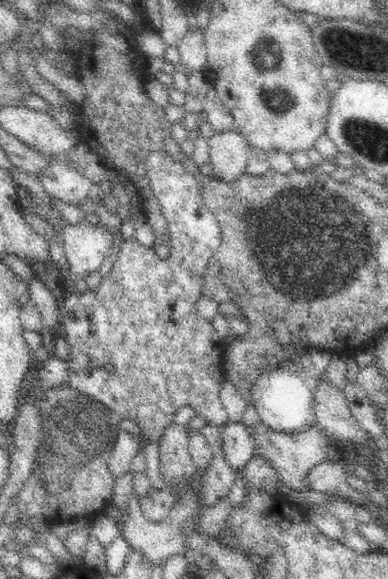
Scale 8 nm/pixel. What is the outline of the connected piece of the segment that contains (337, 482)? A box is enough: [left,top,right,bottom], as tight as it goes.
[308,457,352,500]

